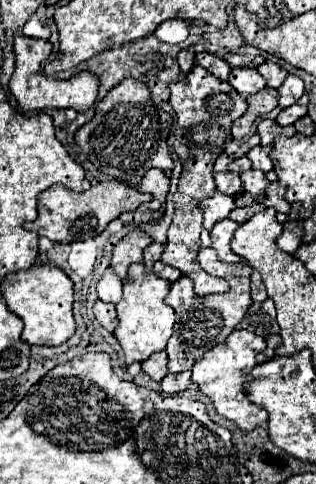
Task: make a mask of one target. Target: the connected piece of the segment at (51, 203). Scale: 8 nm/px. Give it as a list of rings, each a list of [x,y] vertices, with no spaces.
[[[118,180],[100,182],[80,194],[72,192],[70,188],[66,188],[62,184],[54,184],[40,194],[38,218],[34,222],[28,222],[26,230],[32,230],[38,236],[50,238],[54,242],[74,242],[74,240],[94,238],[106,228],[108,222],[112,222],[114,218],[118,218],[124,212],[134,212],[136,206],[150,202],[150,200],[152,200],[152,194],[138,192]]]

